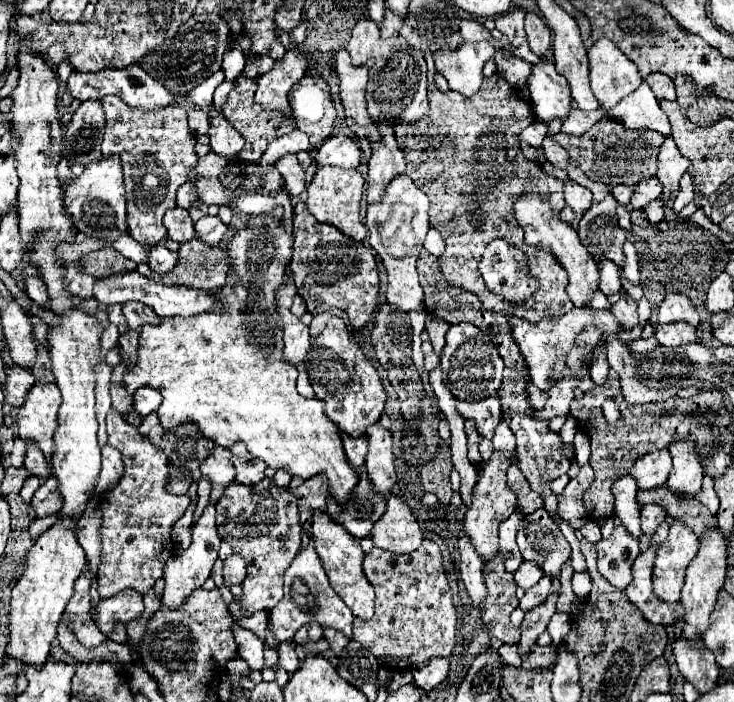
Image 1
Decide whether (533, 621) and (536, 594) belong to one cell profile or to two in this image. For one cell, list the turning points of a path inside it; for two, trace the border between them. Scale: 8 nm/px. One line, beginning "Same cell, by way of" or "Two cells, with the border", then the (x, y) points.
Two cells, with the border (526, 612), (536, 608), (536, 606), (539, 606), (546, 600), (551, 592), (551, 577)

